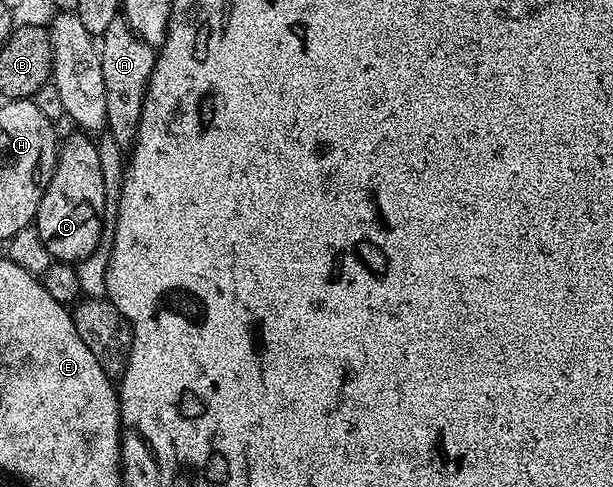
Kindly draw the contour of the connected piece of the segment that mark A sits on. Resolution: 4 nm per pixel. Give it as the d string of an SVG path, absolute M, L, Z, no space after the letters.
M120 16L113 20L110 28L106 28L98 49L102 64L102 84L106 96L108 121L106 130L113 134L114 140L120 147L128 148L136 141L138 124L142 120L142 104L156 63L156 54L153 47L143 42Z

